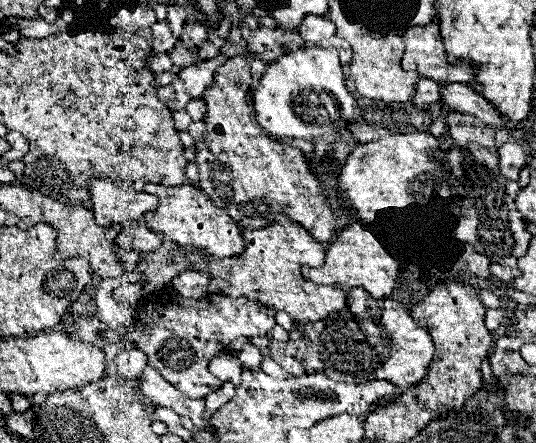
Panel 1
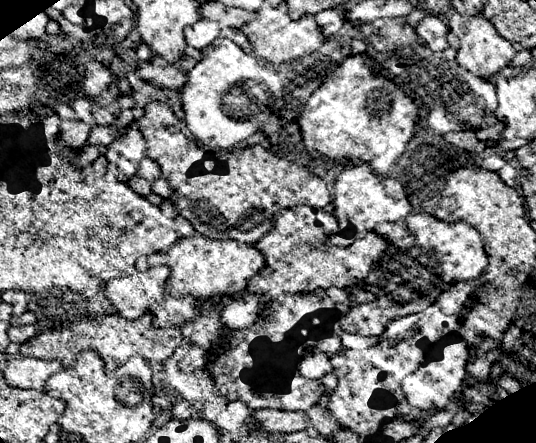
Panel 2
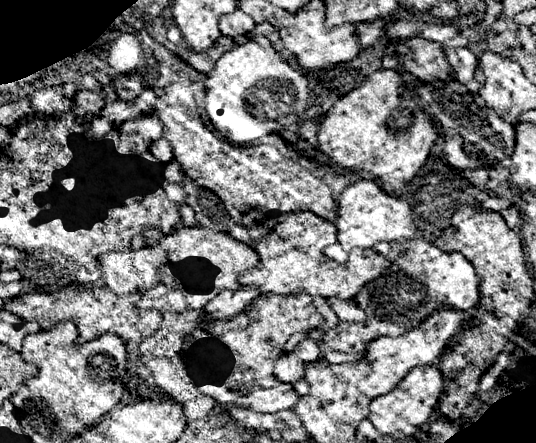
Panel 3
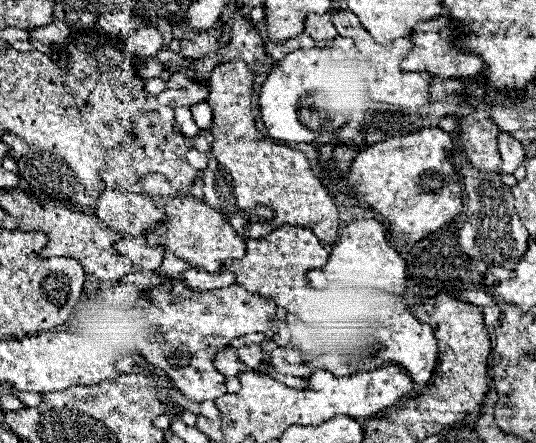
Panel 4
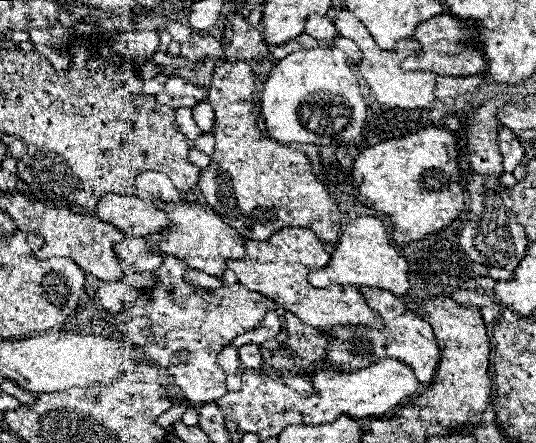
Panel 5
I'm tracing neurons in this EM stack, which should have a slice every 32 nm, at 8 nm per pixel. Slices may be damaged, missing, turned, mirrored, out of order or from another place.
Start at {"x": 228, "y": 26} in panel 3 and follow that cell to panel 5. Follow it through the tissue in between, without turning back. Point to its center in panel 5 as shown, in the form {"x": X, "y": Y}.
{"x": 320, "y": 27}

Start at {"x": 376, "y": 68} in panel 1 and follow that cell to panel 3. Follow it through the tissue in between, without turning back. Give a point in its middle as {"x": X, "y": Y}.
{"x": 304, "y": 32}

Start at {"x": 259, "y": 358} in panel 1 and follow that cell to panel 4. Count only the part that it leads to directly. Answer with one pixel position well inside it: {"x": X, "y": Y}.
{"x": 251, "y": 355}

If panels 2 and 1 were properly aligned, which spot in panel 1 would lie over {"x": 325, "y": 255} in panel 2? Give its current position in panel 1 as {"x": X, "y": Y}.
{"x": 296, "y": 281}

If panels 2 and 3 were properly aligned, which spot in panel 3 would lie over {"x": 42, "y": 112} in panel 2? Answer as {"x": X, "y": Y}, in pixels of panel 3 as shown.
{"x": 64, "y": 74}

